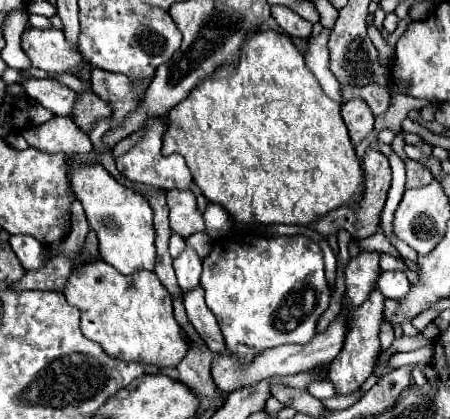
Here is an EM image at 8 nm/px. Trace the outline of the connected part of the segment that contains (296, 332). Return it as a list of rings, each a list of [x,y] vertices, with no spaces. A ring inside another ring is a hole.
[[[234,236],[224,238],[214,244],[210,256],[202,260],[204,272],[200,286],[206,292],[206,304],[216,316],[226,346],[232,354],[252,360],[258,352],[266,348],[276,348],[282,344],[306,344],[316,336],[318,318],[328,310],[330,304],[330,286],[324,276],[324,260],[320,246],[304,236]],[[238,344],[248,346],[250,350],[240,350]]]

